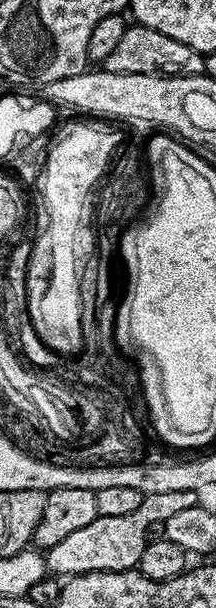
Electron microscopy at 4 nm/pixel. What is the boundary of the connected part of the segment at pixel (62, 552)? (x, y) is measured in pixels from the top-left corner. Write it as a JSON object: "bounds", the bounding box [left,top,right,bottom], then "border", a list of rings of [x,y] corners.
{"bounds":[46,490,198,578],"border":[[[169,490],[167,494],[147,494],[142,506],[130,514],[119,518],[97,516],[90,526],[82,526],[75,534],[70,534],[58,546],[47,549],[46,568],[49,573],[57,572],[60,578],[71,578],[91,572],[127,572],[135,569],[142,558],[142,550],[148,544],[146,530],[153,521],[164,521],[181,510],[190,510],[198,503],[198,493],[194,490]]]}

